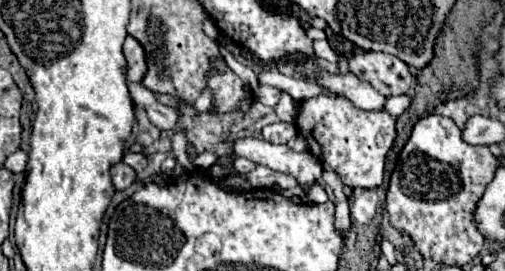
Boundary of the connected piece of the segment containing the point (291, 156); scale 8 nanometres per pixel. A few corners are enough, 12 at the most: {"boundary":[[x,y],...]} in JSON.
{"boundary":[[262,138],[234,142],[234,154],[294,176],[306,192],[322,178],[310,152]]}

